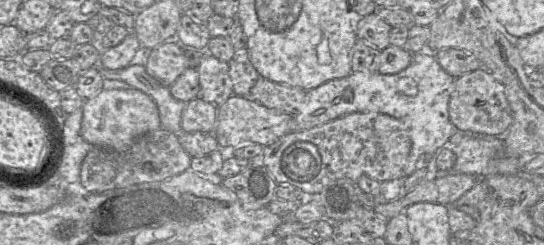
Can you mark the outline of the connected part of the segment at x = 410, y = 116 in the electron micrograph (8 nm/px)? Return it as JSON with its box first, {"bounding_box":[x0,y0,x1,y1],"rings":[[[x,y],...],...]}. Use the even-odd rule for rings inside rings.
{"bounding_box":[292,53,458,176],"rings":[[[428,53],[413,54],[410,65],[399,73],[382,75],[378,72],[351,72],[350,75],[328,81],[306,92],[301,110],[292,116],[292,131],[309,130],[352,113],[383,113],[399,119],[405,124],[411,141],[412,150],[405,163],[405,176],[411,175],[425,158],[433,157],[446,142],[458,131],[449,118],[449,99],[453,91],[455,78],[439,65],[435,56]]]}

